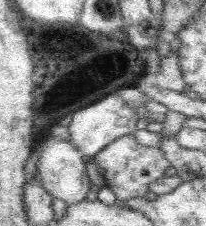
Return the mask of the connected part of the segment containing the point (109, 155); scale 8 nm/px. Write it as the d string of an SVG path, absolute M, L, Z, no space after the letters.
M123 135L114 139L92 158L95 167L103 169L102 178L105 181L105 187L109 187L116 202L125 202L129 198L143 196L148 191L147 185L163 176L163 171L170 166L158 147L143 147L132 135Z

